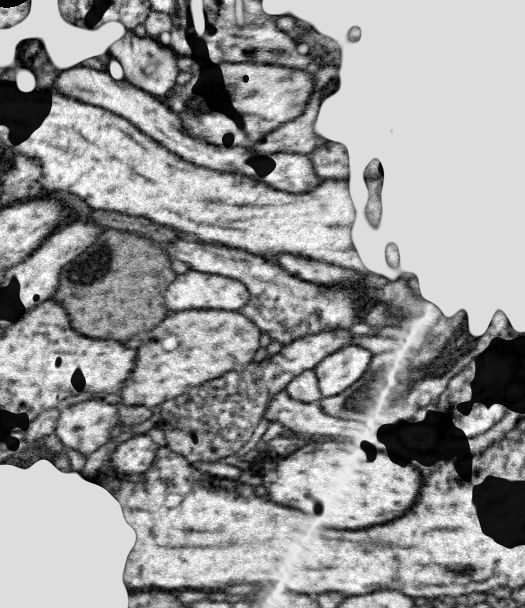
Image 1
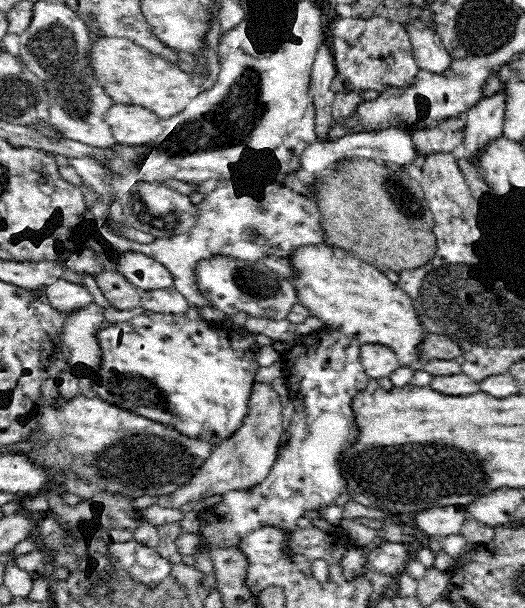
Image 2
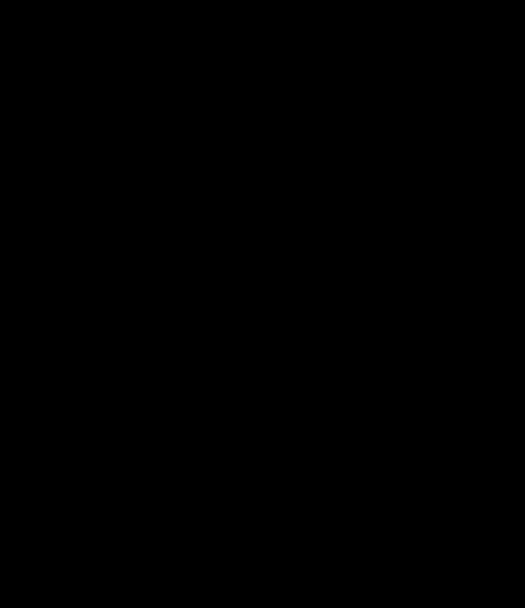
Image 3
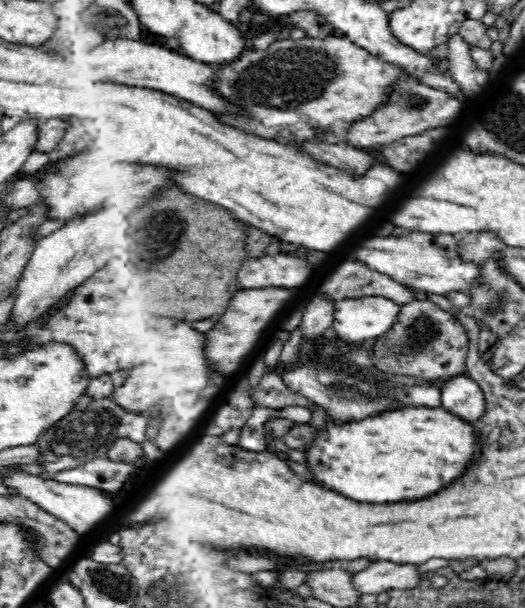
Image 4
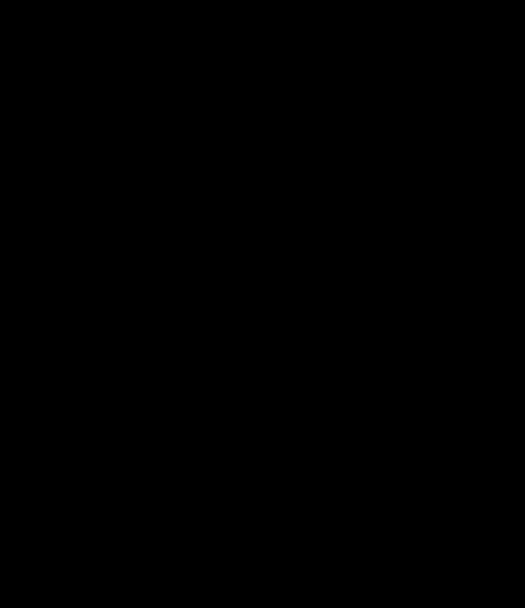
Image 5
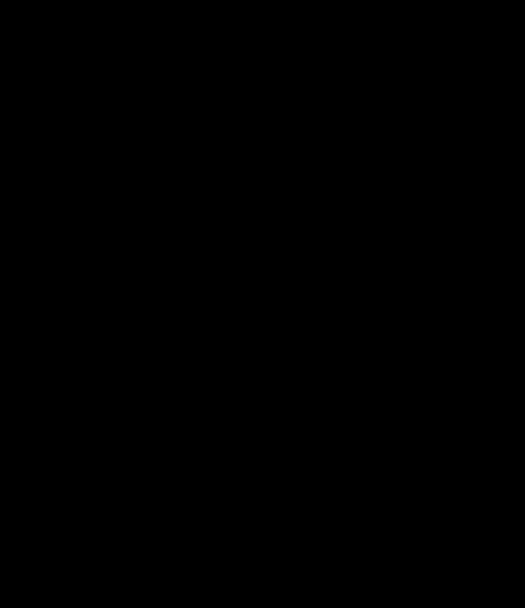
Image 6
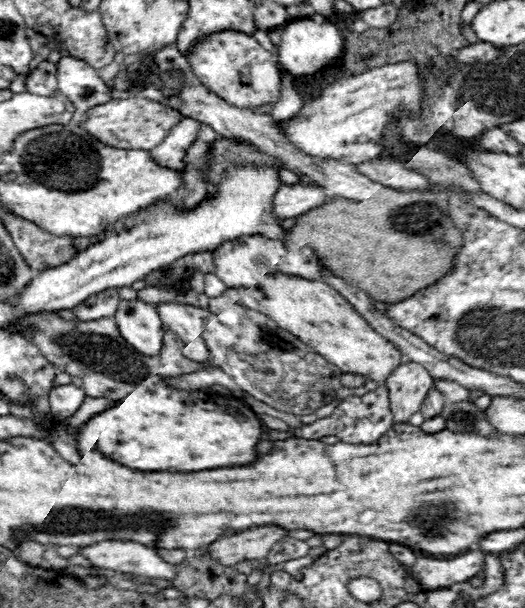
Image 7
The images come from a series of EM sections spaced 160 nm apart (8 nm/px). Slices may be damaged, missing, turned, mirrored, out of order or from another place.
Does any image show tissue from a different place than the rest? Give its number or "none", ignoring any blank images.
none

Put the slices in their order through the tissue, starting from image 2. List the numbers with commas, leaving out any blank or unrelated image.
2, 7, 1, 4

